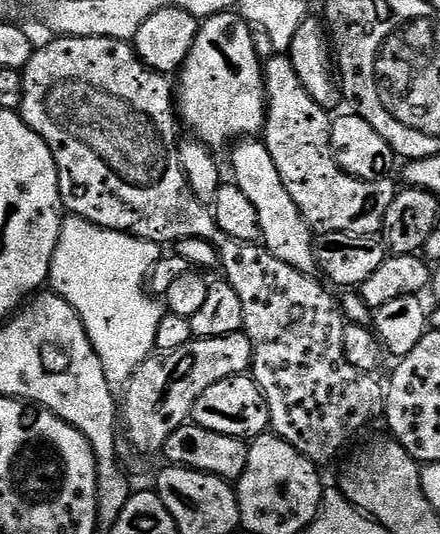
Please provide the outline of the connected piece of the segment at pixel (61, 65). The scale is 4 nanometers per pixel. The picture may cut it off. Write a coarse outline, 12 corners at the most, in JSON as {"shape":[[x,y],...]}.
{"shape":[[126,40],[22,71],[63,208],[215,243],[272,433],[317,466],[382,415],[340,305],[231,240],[179,164],[173,84]]}

